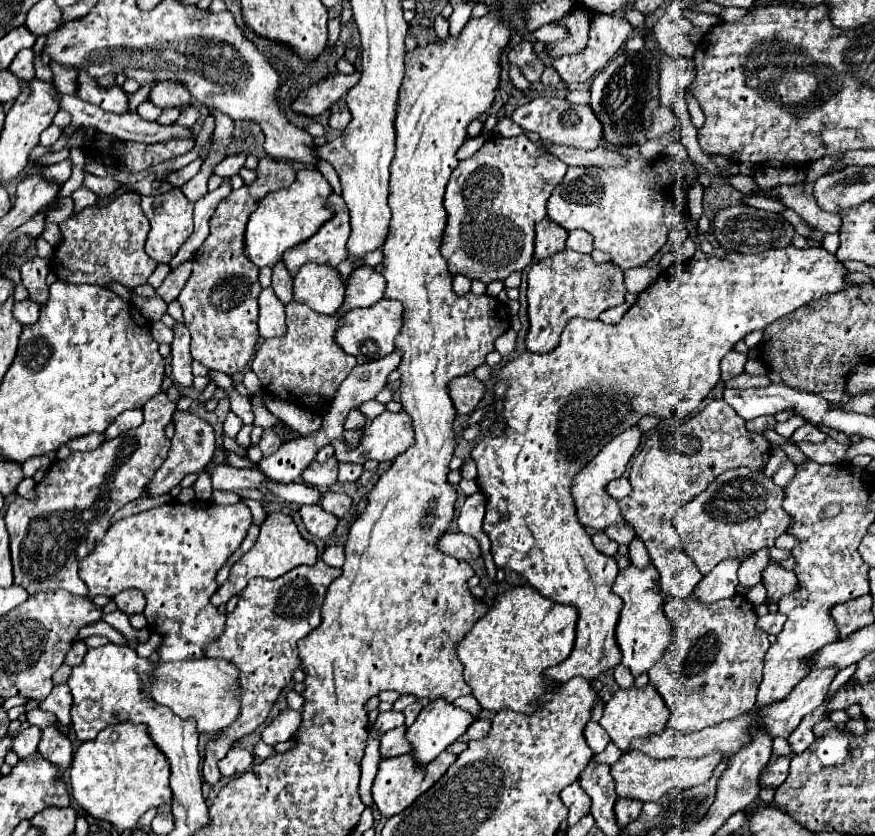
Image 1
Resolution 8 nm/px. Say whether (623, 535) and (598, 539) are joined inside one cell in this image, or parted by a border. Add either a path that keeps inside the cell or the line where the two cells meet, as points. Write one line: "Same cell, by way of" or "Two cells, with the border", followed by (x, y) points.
Two cells, with the border (603, 531), (610, 539), (616, 541), (616, 543), (618, 543), (619, 546)

